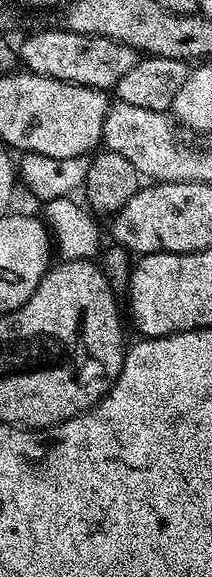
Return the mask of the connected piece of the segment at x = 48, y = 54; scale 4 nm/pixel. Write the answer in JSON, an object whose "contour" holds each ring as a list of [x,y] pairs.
{"contour":[[[64,27],[47,29],[44,33],[25,38],[23,53],[21,49],[22,64],[24,61],[30,72],[104,91],[114,90],[140,60],[141,53],[133,46],[93,34],[77,34]]]}

